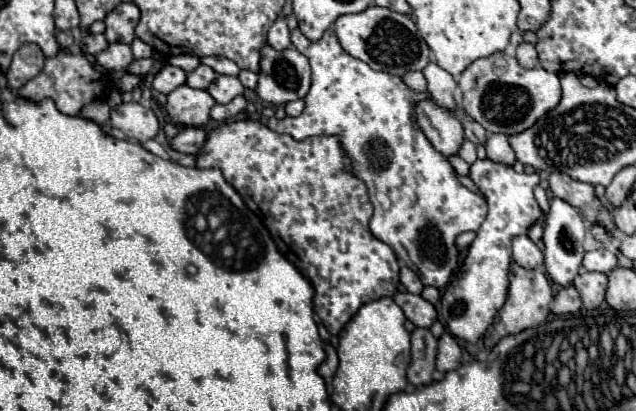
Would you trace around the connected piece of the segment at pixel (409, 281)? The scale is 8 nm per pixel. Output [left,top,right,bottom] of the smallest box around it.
[400,266,424,294]

